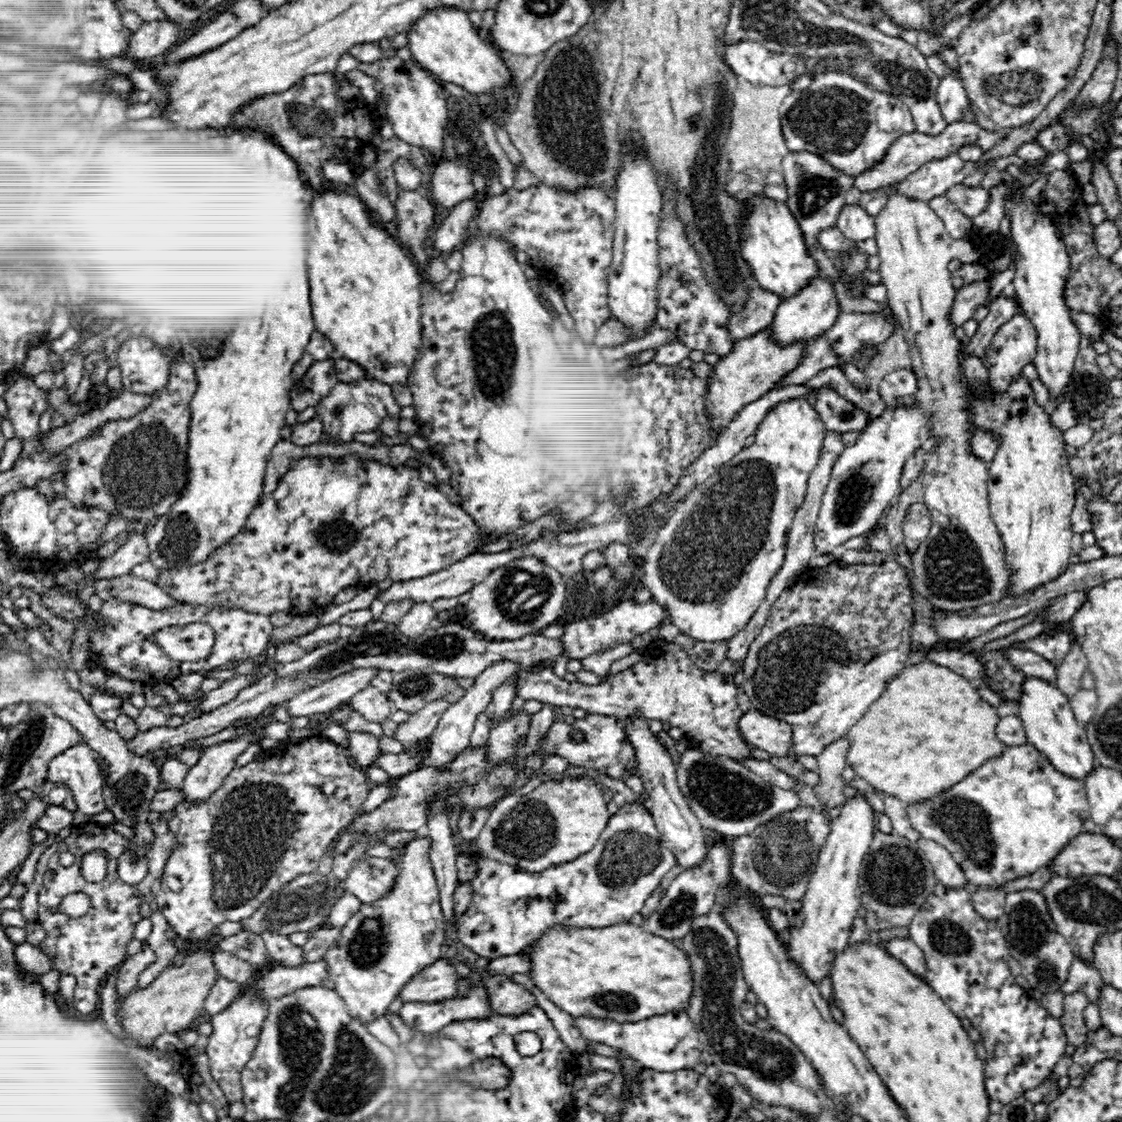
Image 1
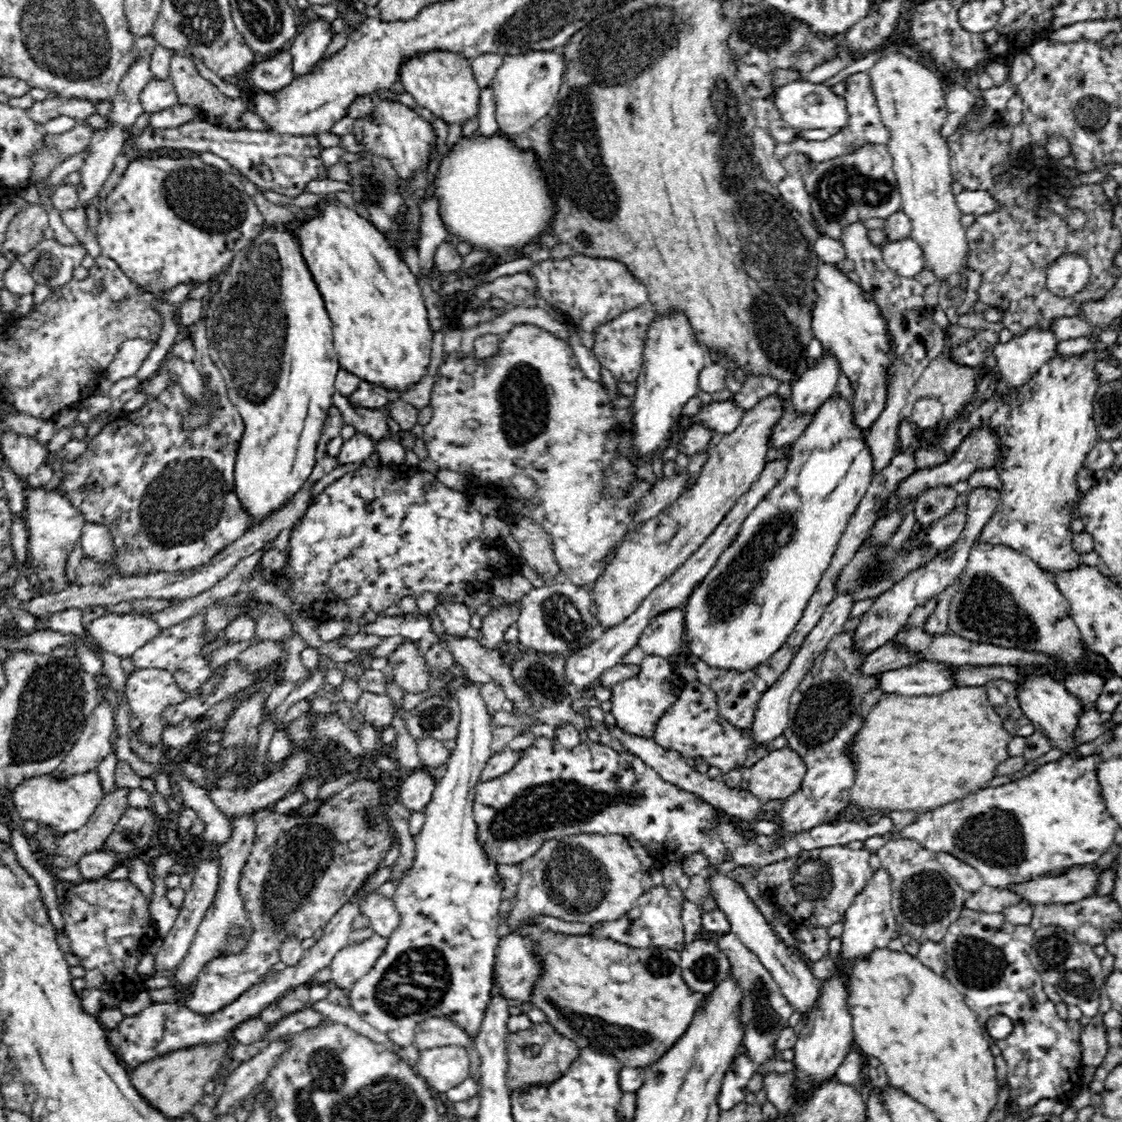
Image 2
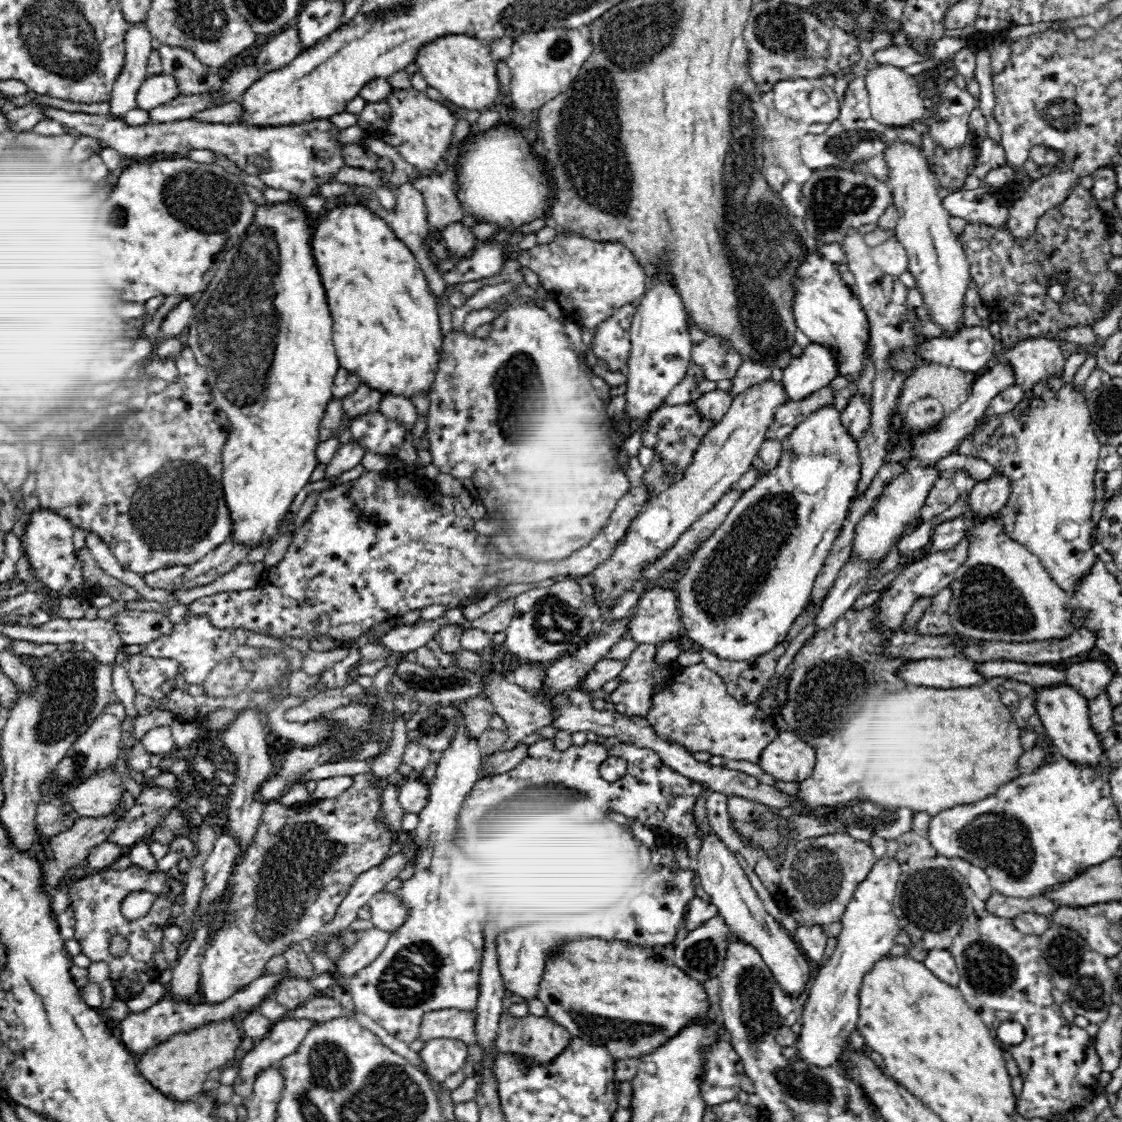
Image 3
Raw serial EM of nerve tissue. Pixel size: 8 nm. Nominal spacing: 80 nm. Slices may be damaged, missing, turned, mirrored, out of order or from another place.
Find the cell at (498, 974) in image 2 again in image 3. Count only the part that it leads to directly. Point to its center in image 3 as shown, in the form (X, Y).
(652, 911)

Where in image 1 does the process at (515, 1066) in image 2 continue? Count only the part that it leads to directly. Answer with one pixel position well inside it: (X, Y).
(506, 999)

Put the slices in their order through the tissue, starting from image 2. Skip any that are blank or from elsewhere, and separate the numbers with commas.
2, 3, 1

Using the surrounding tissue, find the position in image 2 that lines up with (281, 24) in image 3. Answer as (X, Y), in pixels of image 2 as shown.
(279, 37)

